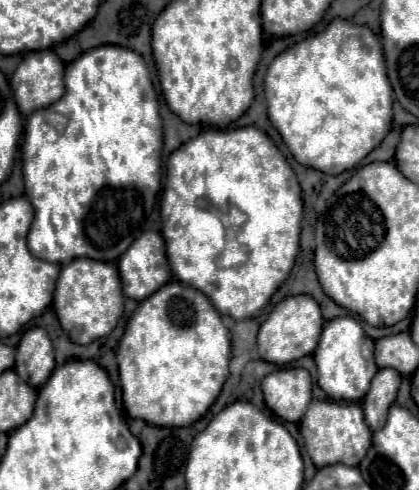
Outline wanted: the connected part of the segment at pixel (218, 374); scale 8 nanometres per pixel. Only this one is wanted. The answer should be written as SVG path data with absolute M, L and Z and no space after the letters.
M177 280L167 282L155 294L151 294L151 298L145 298L137 306L119 342L117 364L127 416L133 420L141 418L153 426L169 428L183 428L197 422L219 396L229 374L229 358L231 334L223 326L219 312L211 306L207 296Z

